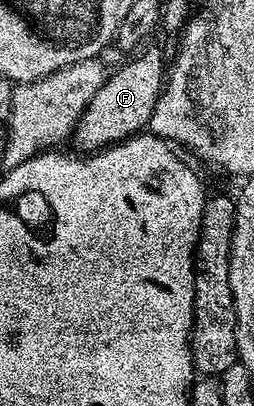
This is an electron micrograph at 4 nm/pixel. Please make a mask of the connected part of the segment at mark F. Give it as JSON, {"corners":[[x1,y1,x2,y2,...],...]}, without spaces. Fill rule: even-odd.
{"corners":[[148,49,141,57,136,57,133,61,128,61,120,70,109,72,102,87,98,88,98,93,90,99,84,113,81,115,74,130,76,137,75,148,80,151,95,151,106,149,110,145,117,145,119,141,125,141,127,137,134,137,147,126,148,120,152,117,152,112,156,106,156,100,160,98,162,86,166,80,166,57,156,49]]}

